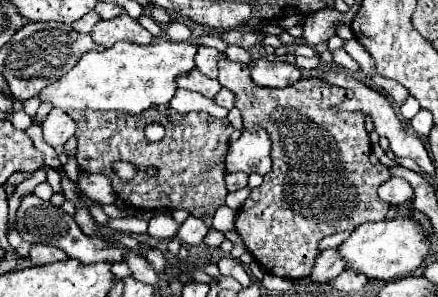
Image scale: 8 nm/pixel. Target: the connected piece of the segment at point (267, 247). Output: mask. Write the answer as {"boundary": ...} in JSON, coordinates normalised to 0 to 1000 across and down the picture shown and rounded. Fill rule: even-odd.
{"boundary":[[[500,192],[500,279],[537,313],[537,360],[555,387],[555,421],[568,441],[591,428],[610,434],[623,508],[623,576],[600,596],[600,616],[573,636],[573,657],[555,684],[541,724],[537,771],[550,791],[559,832],[587,872],[596,899],[614,919],[655,933],[655,939],[687,939],[705,926],[705,906],[719,879],[719,832],[724,818],[760,785],[811,771],[838,744],[874,744],[884,731],[888,690],[865,670],[861,636],[874,609],[893,589],[884,562],[852,556],[842,542],[847,522],[847,475],[833,441],[833,387],[829,380],[788,380],[774,374],[769,354],[801,327],[801,300],[783,300],[769,286],[751,286],[724,259],[692,259],[678,286],[651,300],[614,300],[587,293],[573,273],[568,226],[555,212],[523,205],[518,192]]]}

